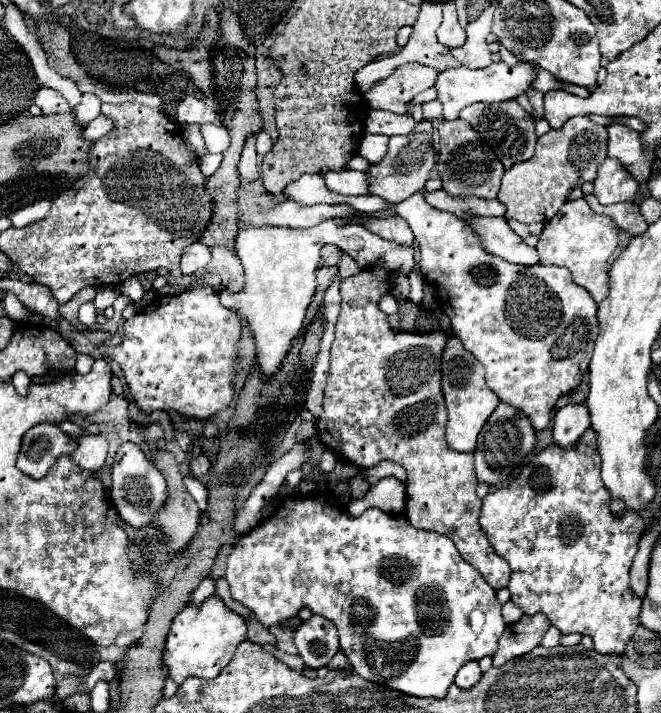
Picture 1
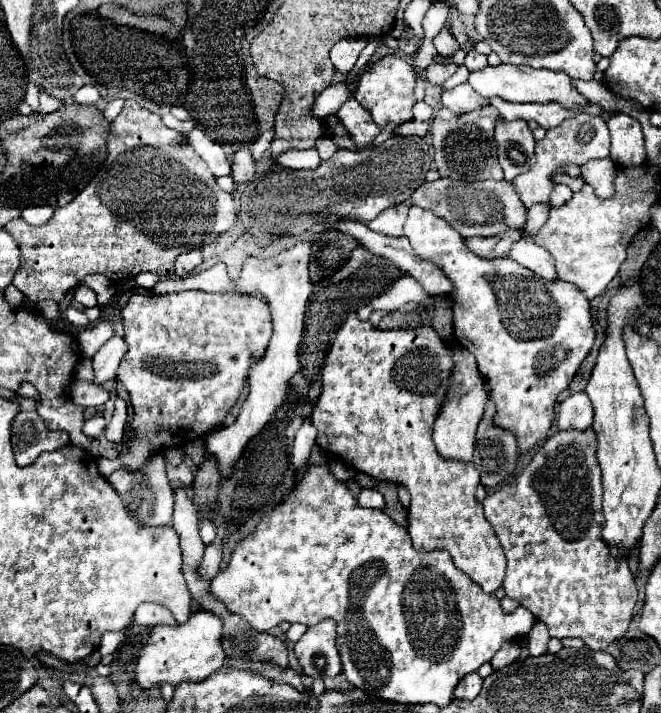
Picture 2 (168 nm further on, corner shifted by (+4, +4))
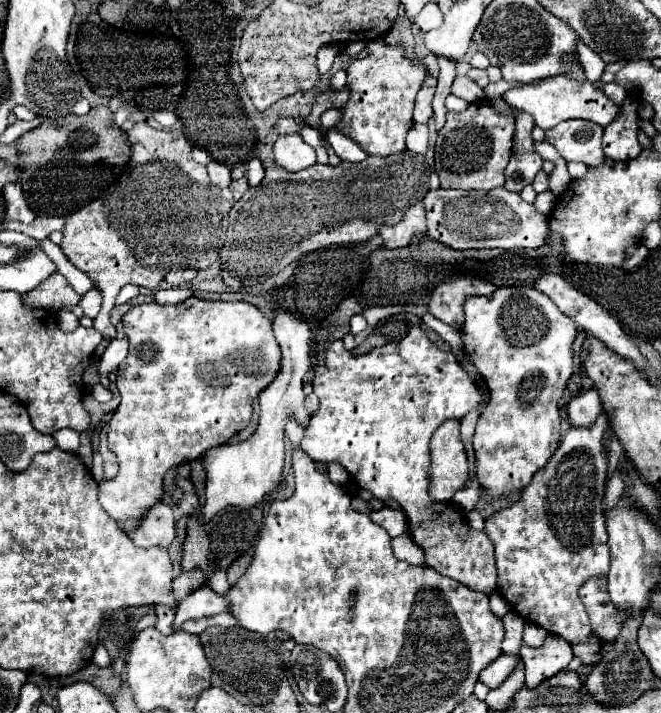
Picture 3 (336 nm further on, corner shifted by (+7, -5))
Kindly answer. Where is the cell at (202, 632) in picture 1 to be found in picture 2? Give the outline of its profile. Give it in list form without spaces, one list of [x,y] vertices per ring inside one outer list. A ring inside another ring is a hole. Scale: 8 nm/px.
[[[197,612],[185,624],[179,626],[155,626],[149,628],[143,648],[137,656],[135,682],[147,690],[151,686],[181,682],[201,682],[223,666],[225,654],[221,646],[221,620],[211,612]]]

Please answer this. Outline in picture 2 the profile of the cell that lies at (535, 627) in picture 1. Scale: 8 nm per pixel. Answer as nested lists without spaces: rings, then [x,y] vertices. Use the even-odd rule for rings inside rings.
[[[511,640],[511,642],[507,642],[507,644],[503,644],[501,646],[501,650],[493,656],[493,660],[491,660],[491,666],[495,668],[495,670],[501,670],[503,666],[507,666],[507,664],[511,664],[517,656],[519,656],[519,642],[517,640]]]

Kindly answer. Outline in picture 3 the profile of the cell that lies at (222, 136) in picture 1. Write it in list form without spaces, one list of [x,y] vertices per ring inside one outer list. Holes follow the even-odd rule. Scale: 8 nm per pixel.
[[[210,161],[208,163],[208,175],[210,175],[210,179],[212,179],[212,183],[216,187],[228,187],[230,181],[232,181],[230,169],[226,165],[218,163],[218,161]]]

